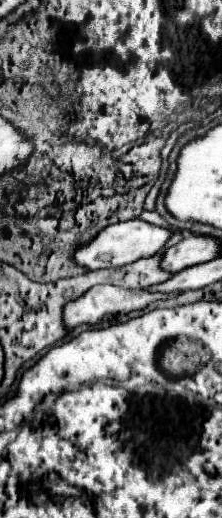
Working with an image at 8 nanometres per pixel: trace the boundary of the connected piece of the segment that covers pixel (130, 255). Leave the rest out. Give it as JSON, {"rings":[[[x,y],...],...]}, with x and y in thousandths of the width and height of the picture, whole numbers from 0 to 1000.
{"rings":[[[577,425],[577,429],[532,429],[532,432],[505,432],[486,440],[468,440],[405,471],[369,475],[342,483],[333,498],[360,514],[387,514],[405,521],[459,521],[459,517],[541,517],[559,510],[595,510],[631,498],[667,498],[667,494],[694,494],[730,483],[730,475],[775,459],[775,444],[757,440],[721,440],[721,436],[694,436],[658,425]]]}

